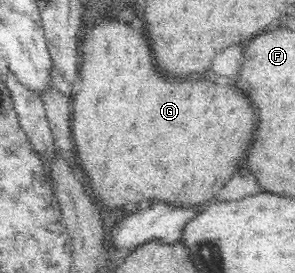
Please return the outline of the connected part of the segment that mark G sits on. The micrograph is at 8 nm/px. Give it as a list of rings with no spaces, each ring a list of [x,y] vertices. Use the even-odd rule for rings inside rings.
[[[107,17],[99,25],[95,25],[87,31],[85,38],[82,39],[83,45],[80,47],[80,53],[83,53],[83,55],[79,57],[79,80],[82,86],[72,96],[70,128],[82,176],[86,178],[86,181],[92,187],[92,194],[96,197],[94,201],[103,210],[104,214],[107,214],[111,209],[119,208],[119,199],[123,199],[121,206],[132,209],[139,201],[149,201],[149,199],[163,201],[171,207],[202,206],[212,203],[219,195],[219,191],[221,191],[221,187],[225,185],[225,182],[231,179],[232,174],[238,172],[239,167],[237,165],[245,157],[247,145],[253,139],[251,129],[257,127],[253,107],[251,107],[249,99],[239,89],[235,89],[231,85],[215,85],[211,81],[167,81],[153,65],[154,59],[151,57],[151,49],[149,49],[150,41],[147,41],[147,39],[149,38],[144,28],[134,29],[130,23],[119,21],[115,17],[113,19]]]

